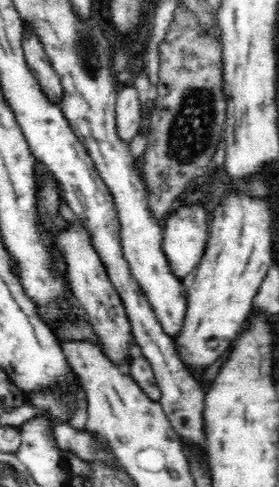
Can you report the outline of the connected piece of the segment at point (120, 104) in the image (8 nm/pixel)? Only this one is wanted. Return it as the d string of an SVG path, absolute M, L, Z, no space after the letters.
M126 84L124 90L117 90L116 98L116 127L124 141L133 139L139 132L142 120L142 108L138 90L133 84Z

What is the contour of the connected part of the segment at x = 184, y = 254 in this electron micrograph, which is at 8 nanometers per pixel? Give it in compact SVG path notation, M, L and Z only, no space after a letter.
M200 204L182 206L162 222L163 251L172 273L180 281L196 269L204 257L210 227L206 222L210 222L208 214Z

